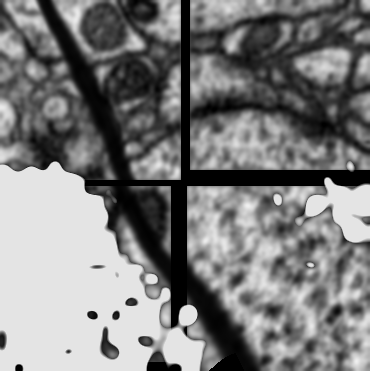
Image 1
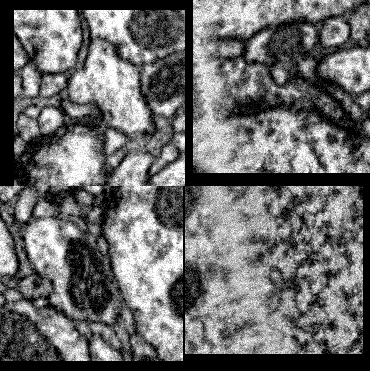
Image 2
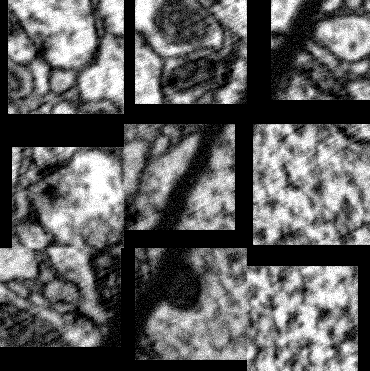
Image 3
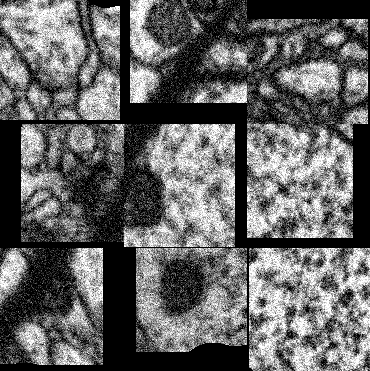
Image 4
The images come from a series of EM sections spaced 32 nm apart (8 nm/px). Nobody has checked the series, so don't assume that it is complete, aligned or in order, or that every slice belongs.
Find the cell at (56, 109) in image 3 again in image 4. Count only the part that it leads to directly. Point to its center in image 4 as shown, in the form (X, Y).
(81, 141)

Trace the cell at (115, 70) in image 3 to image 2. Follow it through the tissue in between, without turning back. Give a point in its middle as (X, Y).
(112, 85)

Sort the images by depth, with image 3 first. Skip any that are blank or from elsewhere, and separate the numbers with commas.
3, 2, 1, 4

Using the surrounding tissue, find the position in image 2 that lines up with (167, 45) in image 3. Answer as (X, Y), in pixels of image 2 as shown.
(142, 53)

